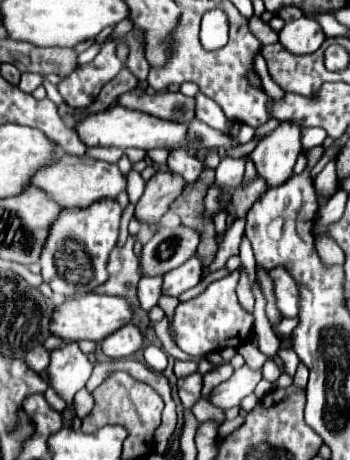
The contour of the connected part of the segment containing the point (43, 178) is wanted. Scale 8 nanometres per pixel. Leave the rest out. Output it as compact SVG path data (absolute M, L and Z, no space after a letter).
M62 155L52 167L44 167L44 171L38 171L32 177L32 183L48 191L48 195L52 195L52 199L56 199L64 207L90 207L100 199L116 199L122 191L126 191L126 175L118 169L118 165L92 157L70 155Z

